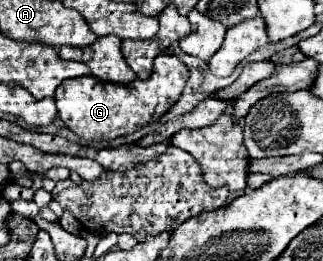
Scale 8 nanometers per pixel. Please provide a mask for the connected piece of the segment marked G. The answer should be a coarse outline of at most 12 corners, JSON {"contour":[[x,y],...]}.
{"contour":[[158,55],[130,85],[88,77],[56,89],[60,119],[110,141],[158,121],[182,95],[188,67]]}

